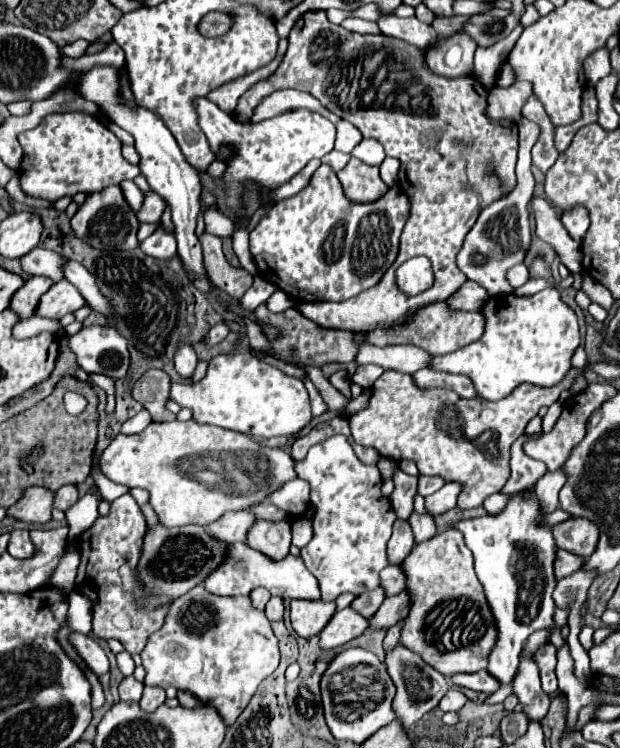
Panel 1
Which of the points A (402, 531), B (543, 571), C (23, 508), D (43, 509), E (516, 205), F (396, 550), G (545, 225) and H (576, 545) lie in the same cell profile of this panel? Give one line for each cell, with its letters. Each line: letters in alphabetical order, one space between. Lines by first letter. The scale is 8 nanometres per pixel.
A F
B
C D
E
G
H

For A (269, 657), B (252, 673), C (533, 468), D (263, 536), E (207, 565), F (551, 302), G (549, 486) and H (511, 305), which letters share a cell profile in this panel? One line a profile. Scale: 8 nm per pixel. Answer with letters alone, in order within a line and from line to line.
A B
C
D
E
F H
G

